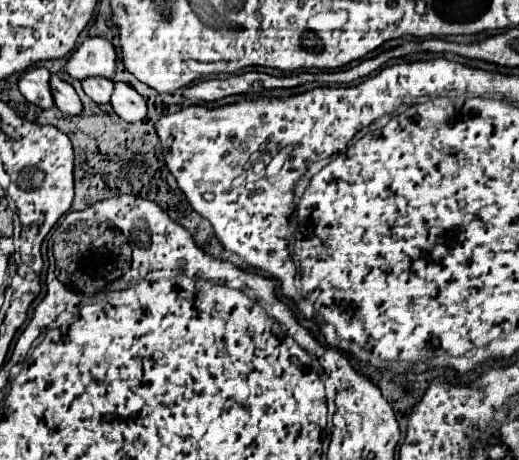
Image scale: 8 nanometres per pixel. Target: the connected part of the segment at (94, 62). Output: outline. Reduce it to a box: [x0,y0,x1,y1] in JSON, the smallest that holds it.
[61,38,115,80]

